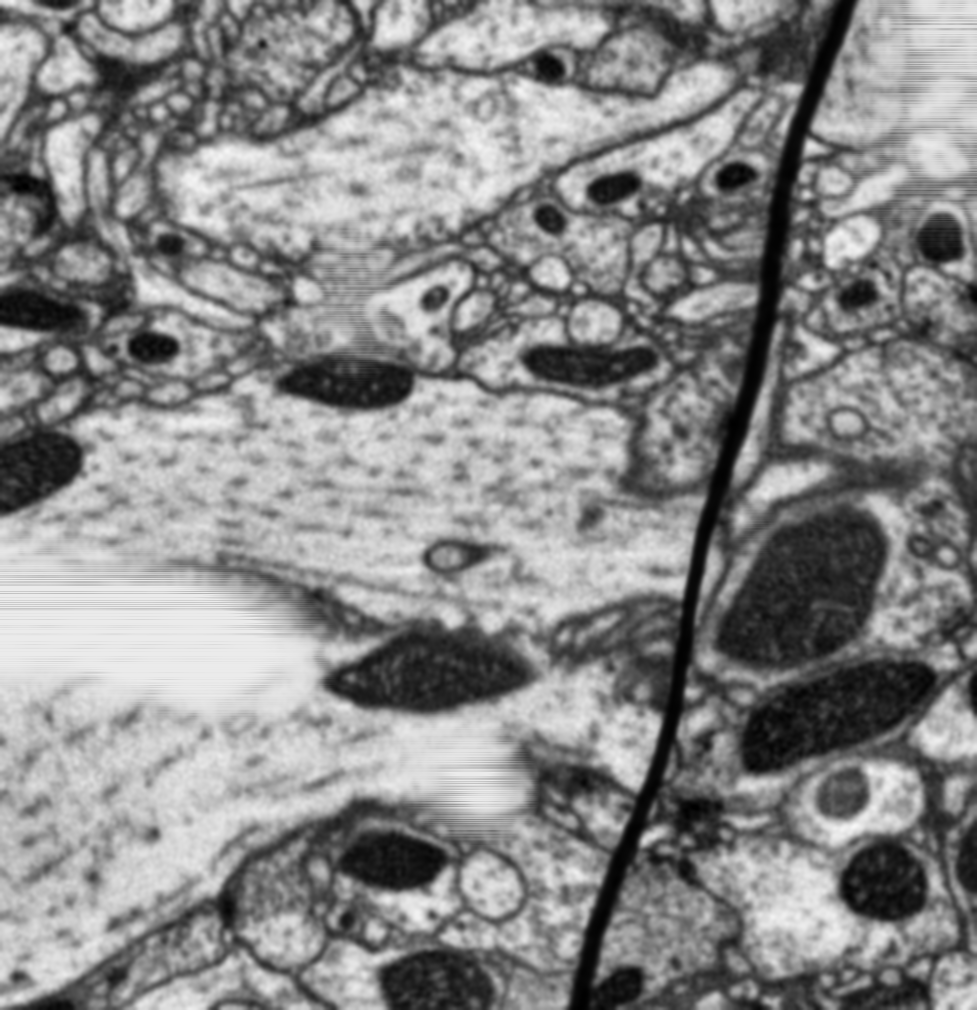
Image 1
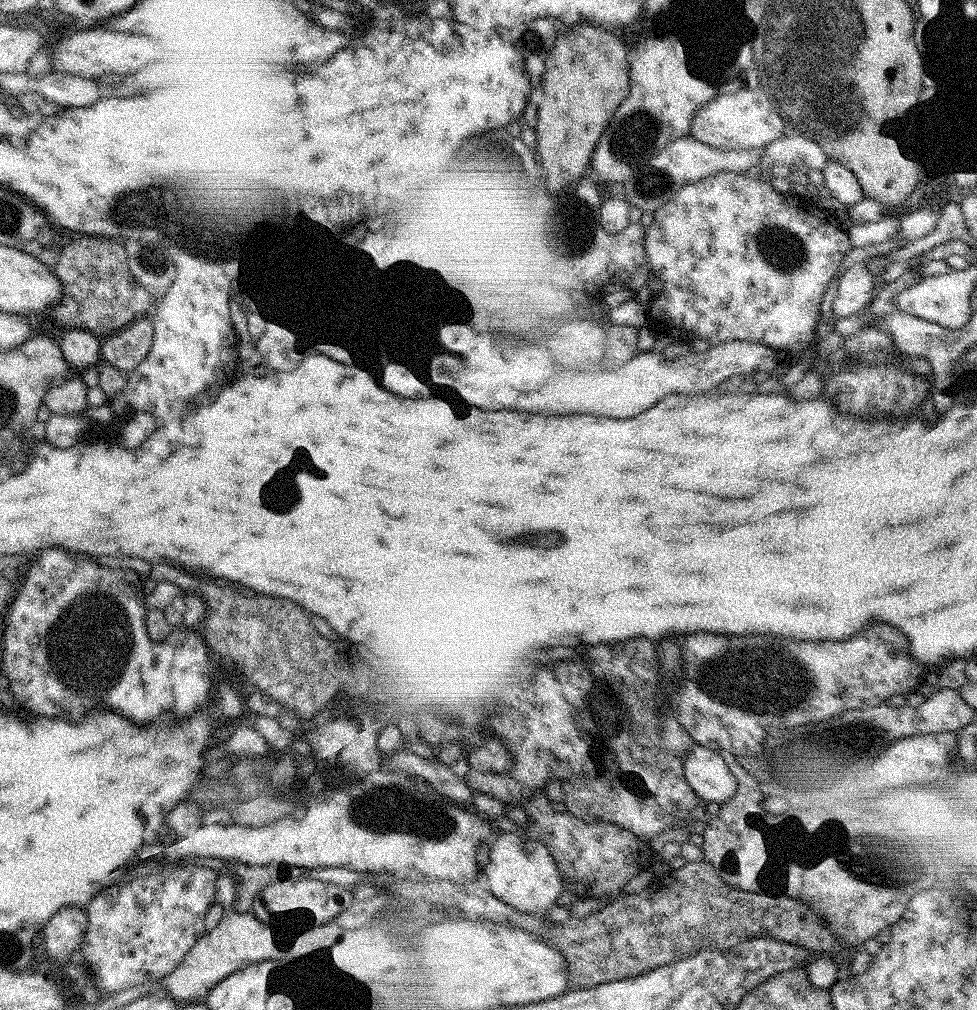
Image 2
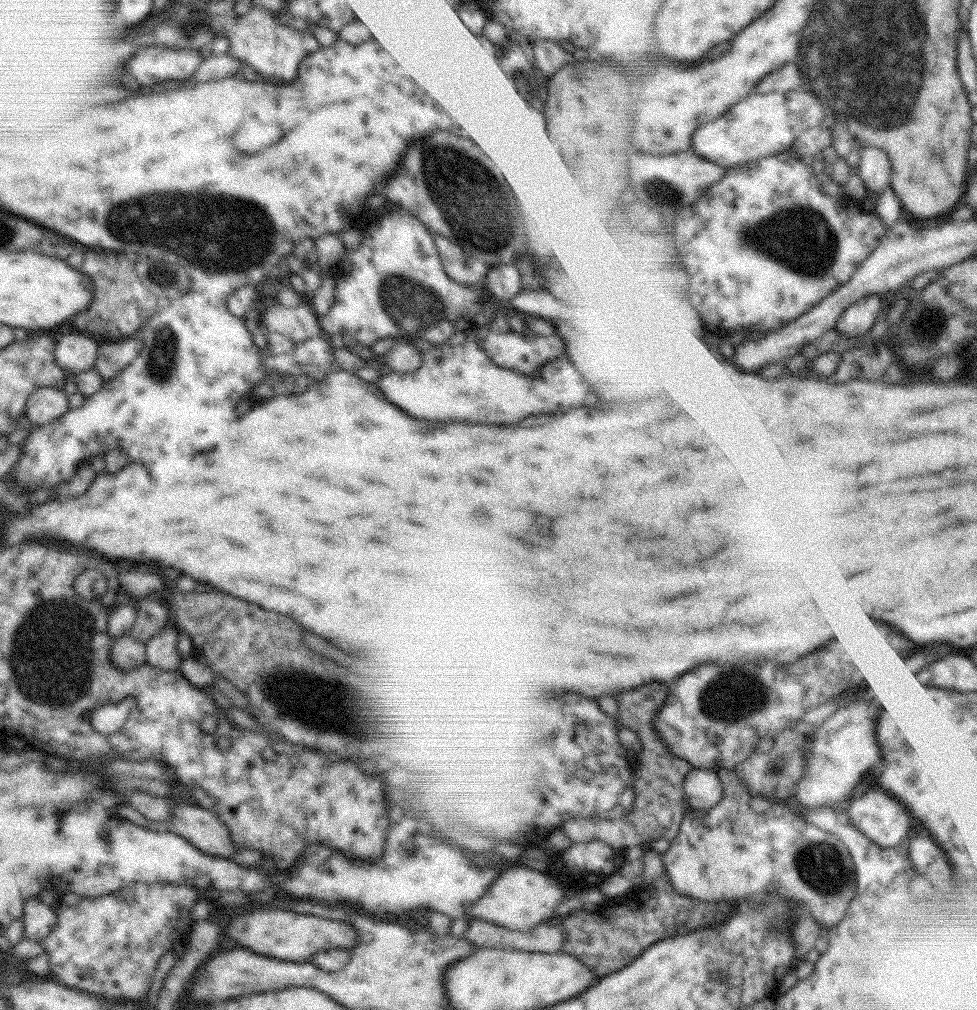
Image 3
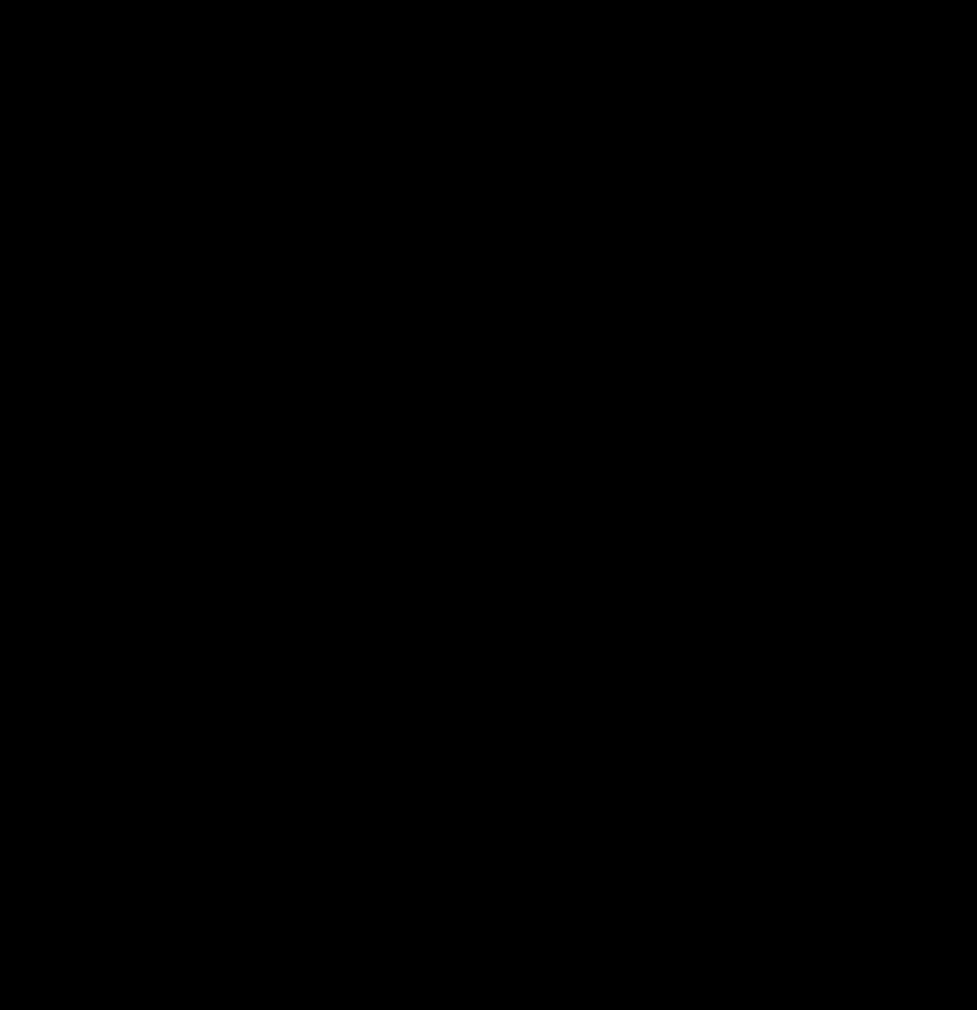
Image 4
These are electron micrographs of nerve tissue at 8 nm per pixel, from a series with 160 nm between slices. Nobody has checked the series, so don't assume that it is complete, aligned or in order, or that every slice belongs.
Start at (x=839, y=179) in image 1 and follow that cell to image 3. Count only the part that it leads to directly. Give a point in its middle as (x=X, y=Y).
(x=875, y=166)

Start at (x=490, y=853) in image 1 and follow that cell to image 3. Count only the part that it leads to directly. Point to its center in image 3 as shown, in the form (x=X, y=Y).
(x=523, y=898)

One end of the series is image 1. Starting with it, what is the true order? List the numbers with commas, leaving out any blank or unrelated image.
1, 2, 3

